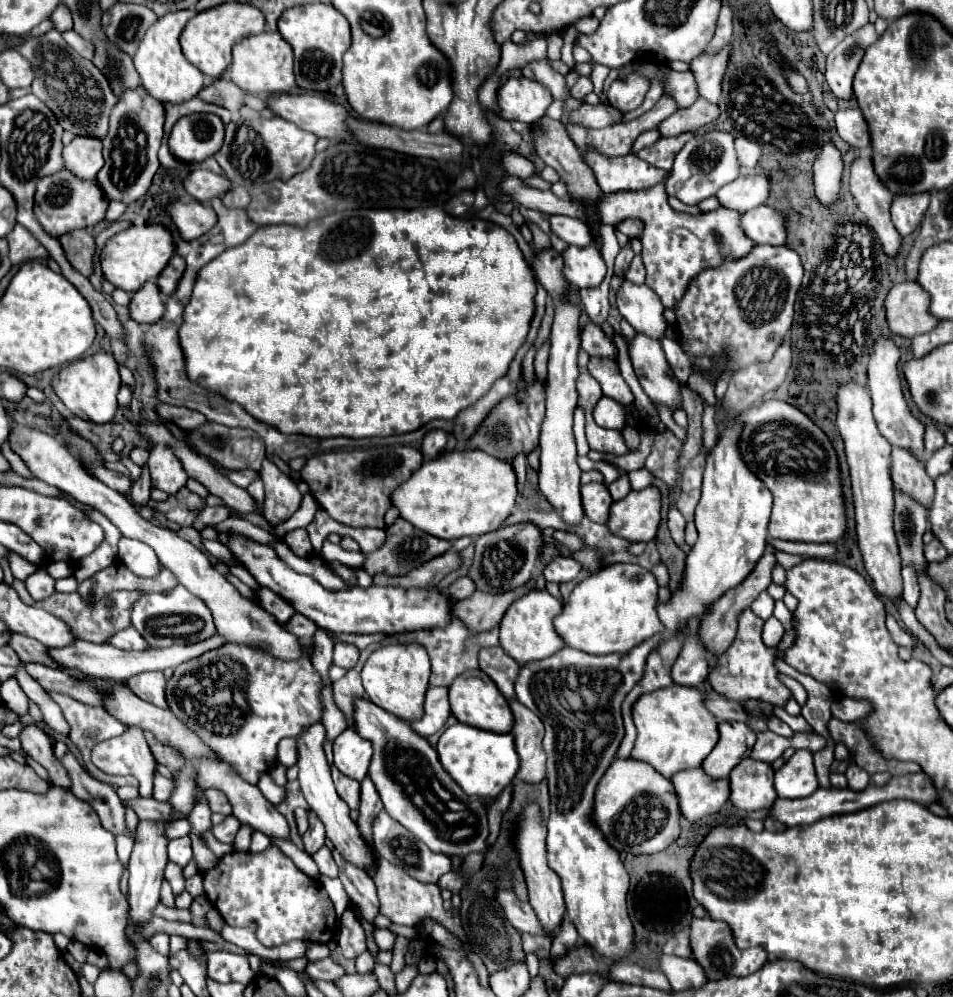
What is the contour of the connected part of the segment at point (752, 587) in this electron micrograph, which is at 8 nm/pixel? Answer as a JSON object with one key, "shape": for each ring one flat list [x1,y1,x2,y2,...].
{"shape":[[765,552,765,554,759,558,757,566,753,568,753,574,749,574,749,578,745,578,745,582,741,582,741,586,735,586,733,590,727,590,727,592,713,604,711,614,709,614,707,618,703,618,701,630,699,630,701,642,707,646,709,652,713,650,713,652,719,656,719,654,723,654,723,652,729,648,729,644,733,642,735,632,737,632,737,614,741,614,741,610,749,608,751,602,753,602,761,592,767,590,767,586,771,584,771,568,773,568,773,564,775,564,773,552]]}

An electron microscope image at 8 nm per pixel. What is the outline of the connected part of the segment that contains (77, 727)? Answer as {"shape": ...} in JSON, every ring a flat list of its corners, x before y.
{"shape":[[49,692,49,696,61,706,61,710,63,710,63,714,65,714,65,720,67,720,69,726,71,726,69,740,77,746,77,750,79,750,79,754,81,754,81,764,85,766,85,770,87,770,93,778,97,778,97,780,101,780,101,782,107,782,107,784,111,784,111,786,125,786,125,784,137,786,137,780,135,780,135,778,129,778,129,776,109,776,109,774,97,770,97,768,93,766,93,762,89,760,89,752,91,752,93,744,97,744,97,742,101,742,101,740,107,740,107,738,113,738,113,736,119,736,119,734,125,730,125,724,117,722,117,718,113,718,113,716,111,716,107,710,103,710,103,708,85,706,85,704,75,702,73,698,69,698,69,696,65,696,65,694,57,694,57,692]]}

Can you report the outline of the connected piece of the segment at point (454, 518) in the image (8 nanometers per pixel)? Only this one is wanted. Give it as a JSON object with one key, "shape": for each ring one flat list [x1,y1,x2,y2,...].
{"shape":[[451,450,449,454,441,454,441,458,435,460,427,460,421,464,419,470,415,470,411,474,411,478,401,484,395,492,393,492,393,504,399,508,401,518,409,520,415,528,443,538,443,540,457,540,461,536,481,536,485,532,493,532,497,530,507,516,511,514,511,510,515,508,519,496,519,488,517,488,517,474,513,470,511,464,501,462,499,458,493,458,481,450]]}

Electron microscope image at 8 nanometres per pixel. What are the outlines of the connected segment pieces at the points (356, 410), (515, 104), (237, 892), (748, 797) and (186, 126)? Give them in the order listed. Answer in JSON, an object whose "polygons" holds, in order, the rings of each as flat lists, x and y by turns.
{"polygons":[[[429,206,429,208,413,208,413,210,405,210,405,208,359,208,359,210,345,210,345,212,335,212,329,216,323,216,319,220,313,220,311,224,307,224,305,228,299,226,291,226,291,224,277,224,277,226,261,226,247,242,227,248,223,254,219,254,215,260,211,260,207,266,203,266,197,274,197,282,193,286,193,294,189,304,185,306,185,314,183,314,183,326,179,330,181,336,181,348,185,352,185,364,187,364,187,376,191,380,195,380,197,384,219,392,221,396,225,396,227,400,239,402,251,416,255,416,257,420,275,426,277,430,285,432,285,434,307,434,307,436,319,436,319,438,329,438,329,436,347,436,347,438,373,438,373,436,391,436,391,434,405,434,405,432,413,432,417,428,421,428,423,424,427,424,429,420,435,418,443,418,443,420,453,420,461,410,469,408,473,402,477,402,477,398,483,398,495,380,499,380,501,376,507,374,509,370,509,362,515,358,515,352,525,344,525,338,529,334,529,326,535,314,535,294,537,294,537,284,535,284,535,276,531,266,527,264,523,252,519,250,515,238,501,226,489,222,489,220,479,220,479,218,455,218,445,214,443,208,439,206]],[[511,76,499,90,497,90,497,108,503,120,517,120,517,122,537,122,543,118,547,106,553,102,549,90,533,82,525,76,515,78]],[[275,844,265,848,263,852,231,852,223,858,219,858,217,866,209,872,203,872,203,884,205,894,211,900,211,904,217,908,221,918,229,926,249,926,255,924,255,936,261,944,267,948,281,946,291,940,303,940,303,942,317,942,327,944,331,942,335,934,335,908,329,900,325,888,315,878,309,878,305,872,301,872,291,858,287,858]],[[751,758,741,760,729,774,731,782,731,804,737,810,765,810,777,798,773,788,773,768,765,762]],[[189,114,179,118,169,136,169,152,181,162,203,162,223,142,223,122,215,114]]]}

